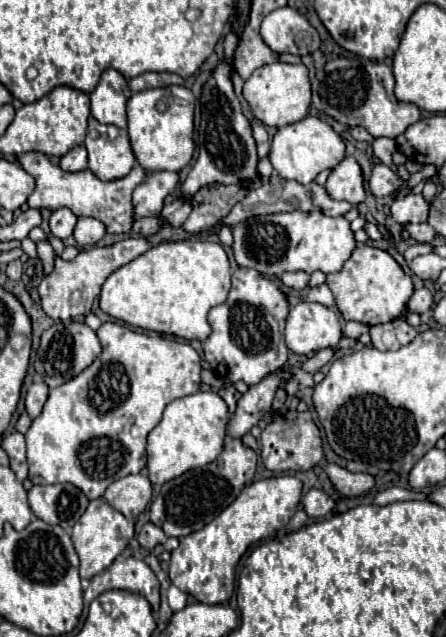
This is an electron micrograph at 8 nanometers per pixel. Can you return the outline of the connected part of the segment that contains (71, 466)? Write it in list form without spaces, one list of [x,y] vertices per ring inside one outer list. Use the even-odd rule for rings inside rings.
[[[113,321],[103,323],[97,329],[97,337],[103,345],[101,357],[97,357],[81,375],[51,389],[43,413],[33,419],[25,433],[29,479],[35,485],[71,483],[79,487],[87,499],[101,497],[113,481],[125,475],[141,473],[141,469],[147,467],[147,435],[159,425],[163,409],[175,399],[197,393],[201,385],[201,359],[189,343],[137,333]]]

